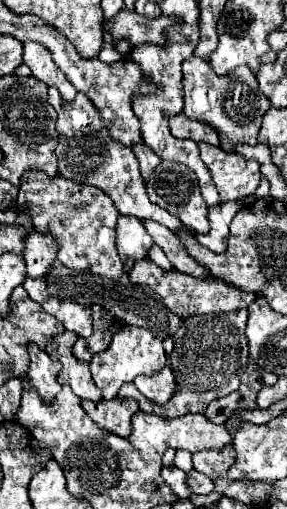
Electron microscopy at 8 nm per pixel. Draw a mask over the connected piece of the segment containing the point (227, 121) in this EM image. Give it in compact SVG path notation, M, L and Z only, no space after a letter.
M188 57L182 63L184 71L184 115L194 121L208 123L216 129L220 137L220 149L226 153L234 153L236 145L256 145L256 135L262 123L264 113L270 109L268 97L258 87L254 73L248 67L234 69L232 75L216 75L208 61L198 57Z

